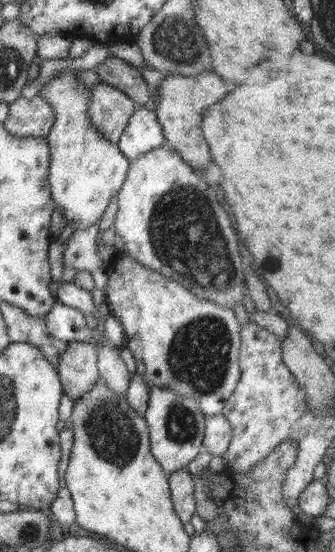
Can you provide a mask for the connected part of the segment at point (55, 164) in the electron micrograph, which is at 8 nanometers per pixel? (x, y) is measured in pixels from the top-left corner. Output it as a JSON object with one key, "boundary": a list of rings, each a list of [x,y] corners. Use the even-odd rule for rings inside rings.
{"boundary":[[[68,70],[53,76],[39,92],[42,98],[52,107],[55,112],[52,128],[47,134],[48,142],[48,182],[50,194],[54,200],[54,210],[59,210],[67,224],[76,224],[78,230],[86,230],[95,225],[104,216],[110,200],[120,192],[130,170],[128,157],[117,147],[116,143],[106,140],[93,127],[89,114],[87,113],[91,97],[90,87],[87,87],[81,80],[78,73]]]}

